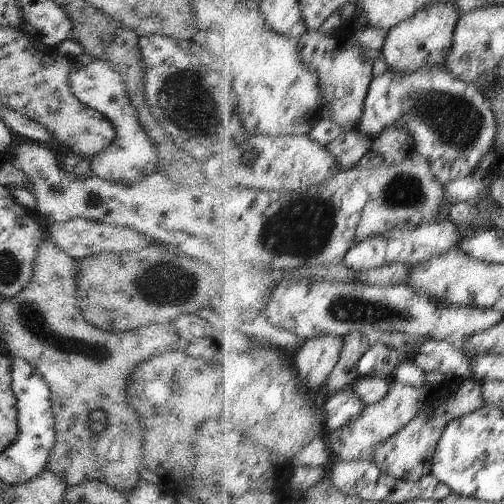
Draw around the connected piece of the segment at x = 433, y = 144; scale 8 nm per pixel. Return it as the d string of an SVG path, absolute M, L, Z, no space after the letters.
M446 64L423 66L417 71L395 71L388 68L384 73L375 75L368 98L360 130L373 138L381 137L390 127L399 124L408 129L416 139L416 153L428 157L436 176L444 185L458 179L468 178L475 171L478 161L494 144L496 121L490 100L478 86L457 77Z

